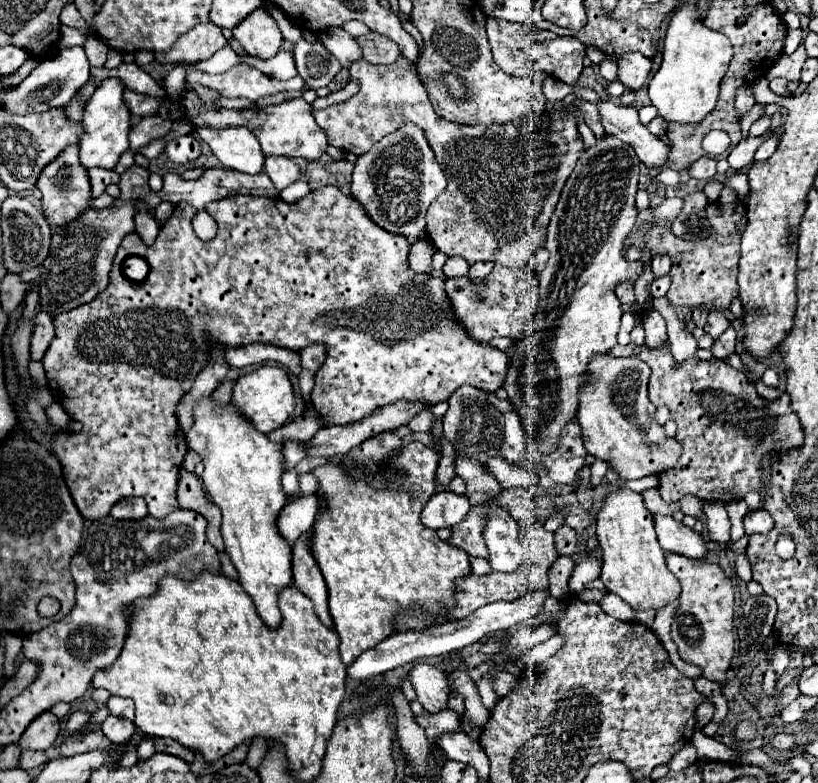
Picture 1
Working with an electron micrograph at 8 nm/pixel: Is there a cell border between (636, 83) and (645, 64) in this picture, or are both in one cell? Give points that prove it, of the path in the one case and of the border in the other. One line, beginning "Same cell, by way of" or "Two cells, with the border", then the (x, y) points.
Same cell, by way of (641, 74)

